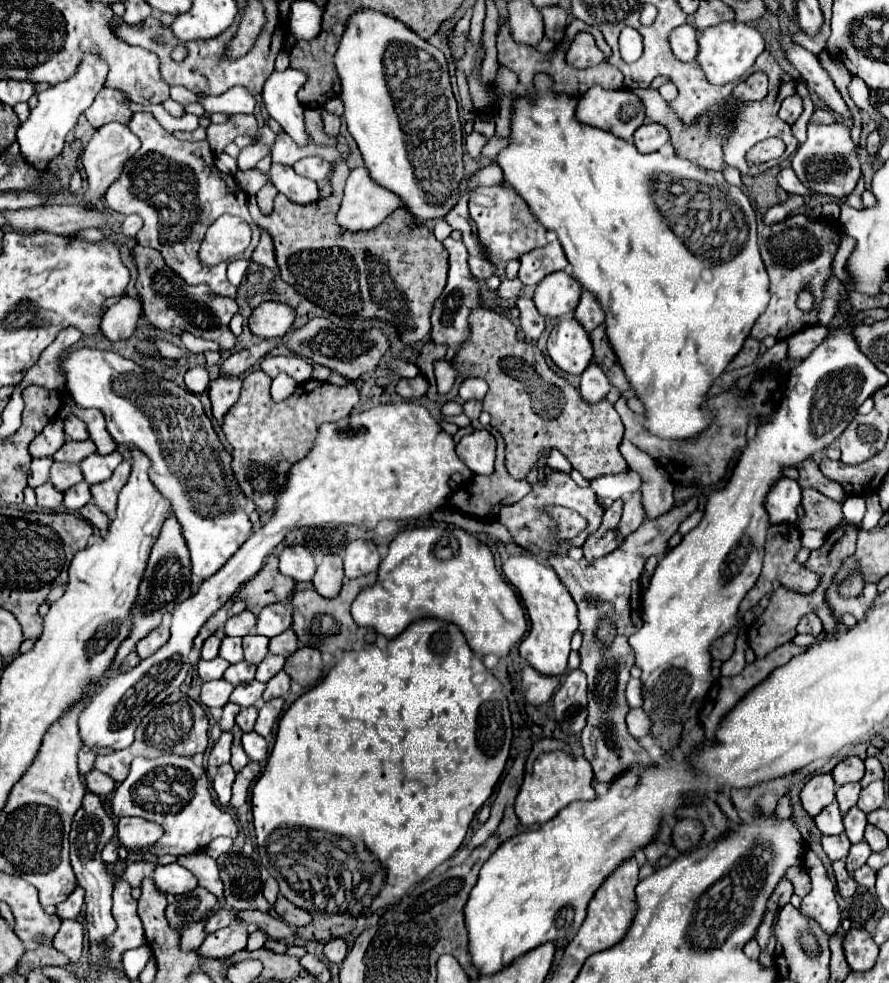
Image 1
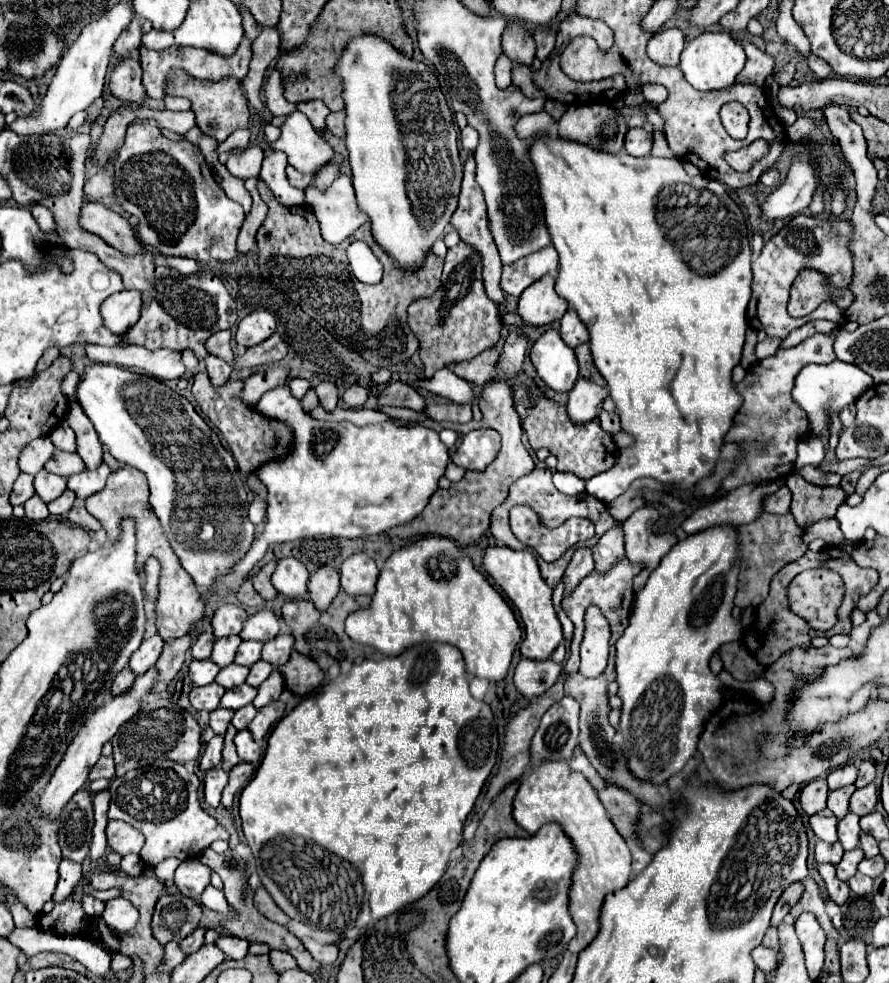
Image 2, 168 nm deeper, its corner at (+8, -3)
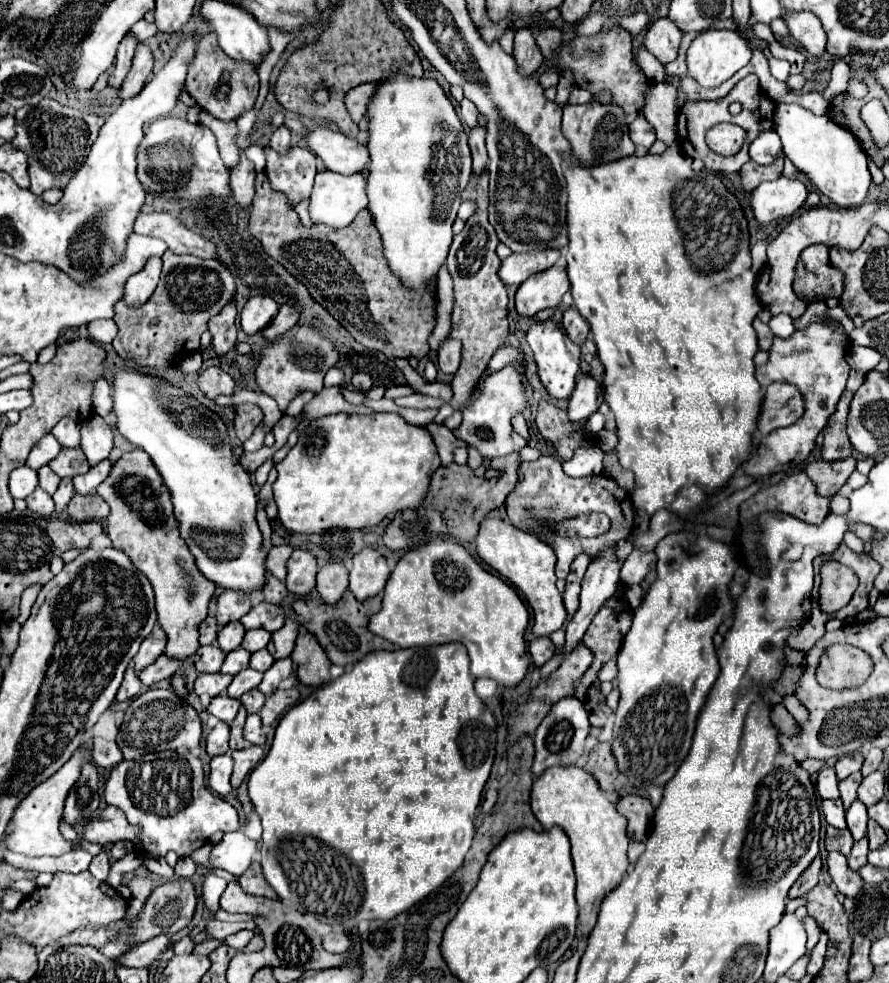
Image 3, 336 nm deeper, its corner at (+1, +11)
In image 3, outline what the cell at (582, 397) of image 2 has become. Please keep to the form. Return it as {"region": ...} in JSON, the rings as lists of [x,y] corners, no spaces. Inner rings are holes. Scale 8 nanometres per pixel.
{"region":[[[580,374],[576,388],[568,402],[568,418],[572,422],[588,420],[600,406],[600,402],[598,402],[600,394],[602,394],[600,382],[594,378],[584,378],[584,374]]]}

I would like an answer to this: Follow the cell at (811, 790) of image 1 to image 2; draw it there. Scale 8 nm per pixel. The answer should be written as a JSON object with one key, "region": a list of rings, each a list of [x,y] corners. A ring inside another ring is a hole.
{"region":[[[817,778],[817,780],[809,782],[799,792],[799,802],[801,802],[801,808],[805,810],[805,814],[813,816],[813,814],[821,812],[825,808],[827,794],[829,794],[829,788],[827,788],[827,782],[823,778]]]}

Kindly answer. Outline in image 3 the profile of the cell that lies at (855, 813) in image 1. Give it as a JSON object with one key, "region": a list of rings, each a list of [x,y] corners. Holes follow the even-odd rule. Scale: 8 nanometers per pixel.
{"region":[[[854,800],[852,806],[846,812],[846,822],[848,822],[848,830],[852,832],[854,840],[860,840],[866,836],[866,822],[868,822],[868,814],[866,814],[866,806],[860,800]]]}

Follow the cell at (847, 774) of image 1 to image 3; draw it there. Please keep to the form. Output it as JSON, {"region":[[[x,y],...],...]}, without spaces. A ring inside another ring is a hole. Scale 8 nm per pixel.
{"region":[[[854,752],[854,754],[848,754],[848,756],[840,758],[840,760],[836,762],[836,766],[834,766],[838,778],[842,780],[844,776],[850,776],[852,772],[858,772],[858,770],[862,768],[862,762],[864,762],[864,758],[862,758],[860,752]]]}

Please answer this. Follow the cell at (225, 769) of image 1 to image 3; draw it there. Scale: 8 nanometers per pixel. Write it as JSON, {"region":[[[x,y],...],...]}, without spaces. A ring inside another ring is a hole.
{"region":[[[230,754],[214,756],[212,762],[210,762],[210,776],[208,776],[210,788],[216,794],[226,796],[232,790],[232,786],[230,786],[230,774],[232,774],[232,758],[230,758]]]}

